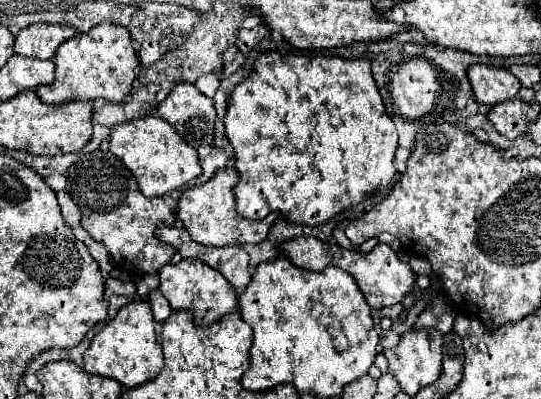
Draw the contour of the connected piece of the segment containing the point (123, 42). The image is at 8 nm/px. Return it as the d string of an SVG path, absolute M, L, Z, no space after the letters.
M113 23L93 27L89 33L79 33L73 39L61 43L53 57L55 81L35 89L37 97L49 105L61 105L71 101L107 99L111 103L123 103L131 93L135 81L135 67L139 65L137 53L131 47L131 33Z

